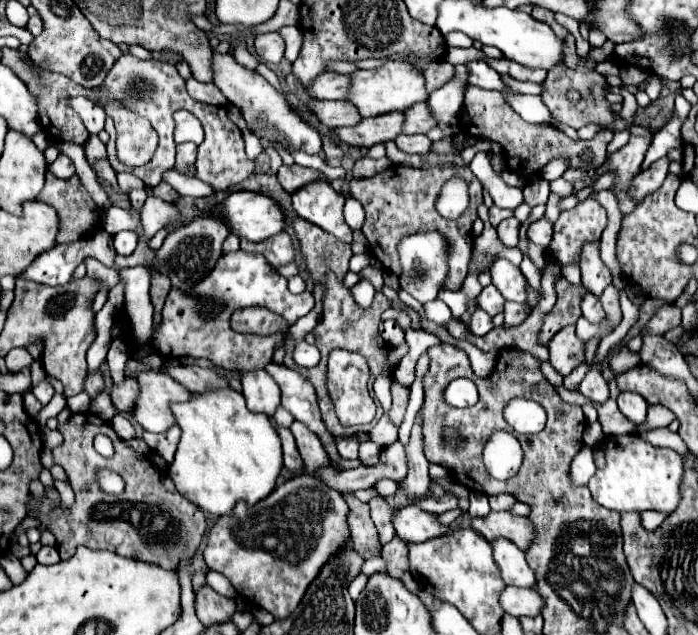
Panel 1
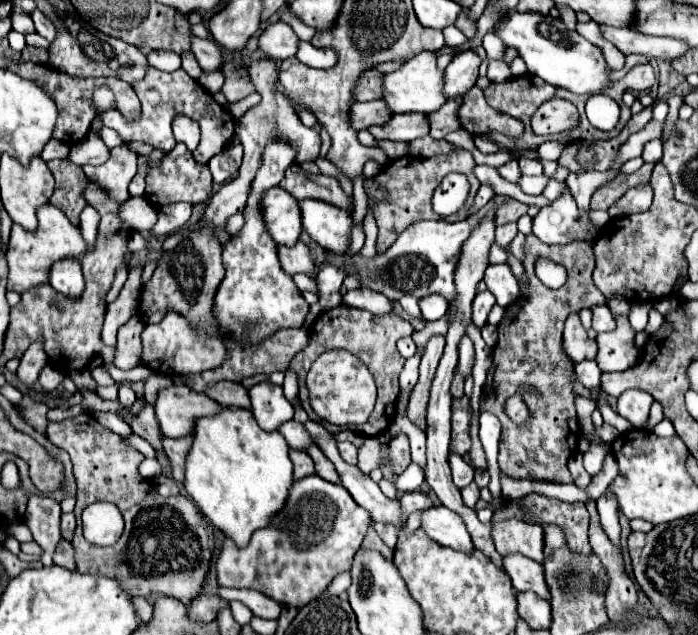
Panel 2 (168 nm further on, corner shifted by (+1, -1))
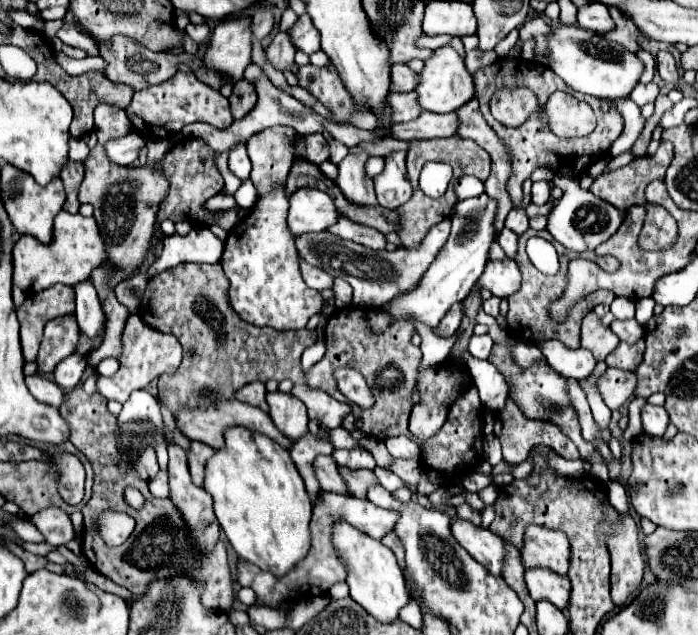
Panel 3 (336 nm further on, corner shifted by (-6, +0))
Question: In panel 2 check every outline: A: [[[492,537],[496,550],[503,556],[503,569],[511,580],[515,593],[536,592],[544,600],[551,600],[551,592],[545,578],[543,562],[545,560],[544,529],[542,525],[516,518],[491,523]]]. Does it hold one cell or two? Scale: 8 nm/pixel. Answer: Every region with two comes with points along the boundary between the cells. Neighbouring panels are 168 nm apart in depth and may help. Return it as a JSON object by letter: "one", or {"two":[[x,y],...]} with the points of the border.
{"A":{"two":[[503,557],[509,554],[521,554],[542,564]]}}

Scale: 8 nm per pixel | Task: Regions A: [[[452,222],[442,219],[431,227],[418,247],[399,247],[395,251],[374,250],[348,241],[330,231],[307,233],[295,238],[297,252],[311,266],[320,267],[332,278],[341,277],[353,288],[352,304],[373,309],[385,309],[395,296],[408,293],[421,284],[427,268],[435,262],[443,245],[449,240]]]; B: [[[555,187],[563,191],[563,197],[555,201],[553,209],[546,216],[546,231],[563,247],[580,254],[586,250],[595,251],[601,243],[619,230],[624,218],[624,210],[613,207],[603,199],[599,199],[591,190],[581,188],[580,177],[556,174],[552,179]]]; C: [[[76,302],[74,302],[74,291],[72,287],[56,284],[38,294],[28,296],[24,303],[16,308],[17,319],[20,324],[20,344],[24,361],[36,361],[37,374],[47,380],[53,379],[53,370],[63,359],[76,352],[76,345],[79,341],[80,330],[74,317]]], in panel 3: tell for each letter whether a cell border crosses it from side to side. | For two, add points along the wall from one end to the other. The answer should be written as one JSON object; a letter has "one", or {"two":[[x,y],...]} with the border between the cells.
{"A":"one","B":"one","C":{"two":[[73,315],[57,316],[44,326],[36,360]]}}

